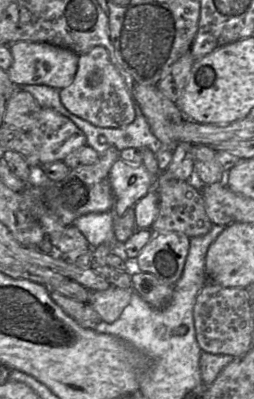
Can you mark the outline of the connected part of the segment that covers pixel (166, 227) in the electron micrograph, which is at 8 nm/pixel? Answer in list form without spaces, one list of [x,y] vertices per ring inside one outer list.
[[[160,171],[156,176],[156,191],[159,196],[158,215],[151,226],[154,234],[179,232],[189,238],[207,234],[213,224],[204,207],[204,200],[199,190],[188,181],[176,180]]]

